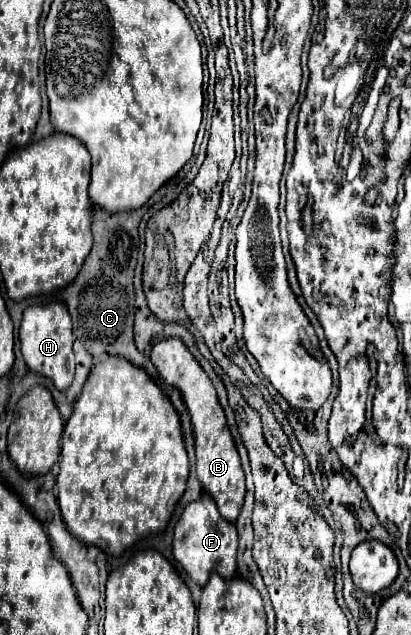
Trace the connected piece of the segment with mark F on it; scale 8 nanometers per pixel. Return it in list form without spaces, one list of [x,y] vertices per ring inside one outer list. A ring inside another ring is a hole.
[[[202,493],[200,499],[186,505],[182,517],[174,525],[174,557],[186,569],[186,573],[198,583],[206,585],[210,573],[218,573],[224,579],[236,577],[236,549],[238,549],[238,533],[236,527],[226,521],[216,507],[212,495]]]

